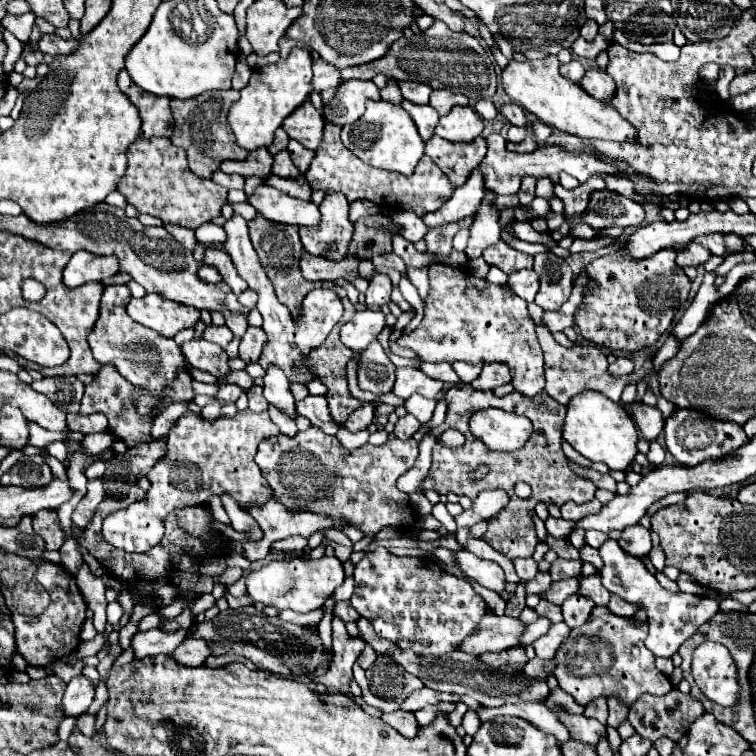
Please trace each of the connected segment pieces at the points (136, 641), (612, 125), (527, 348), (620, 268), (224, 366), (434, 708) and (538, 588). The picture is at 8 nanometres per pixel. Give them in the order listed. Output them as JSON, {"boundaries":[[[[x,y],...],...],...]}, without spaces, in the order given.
{"boundaries":[[[[151,629],[145,633],[135,633],[131,645],[135,647],[135,659],[143,659],[143,655],[159,655],[159,653],[167,653],[171,655],[173,649],[177,649],[185,639],[187,633],[191,633],[189,629],[181,629],[179,633],[167,633],[161,629]]],[[[549,55],[541,61],[529,63],[529,61],[517,61],[513,59],[503,75],[501,83],[505,93],[511,97],[513,103],[521,105],[525,111],[535,115],[539,121],[565,131],[569,135],[581,137],[581,139],[601,139],[601,141],[629,141],[633,143],[637,139],[637,129],[625,121],[611,105],[603,101],[595,101],[591,95],[587,95],[577,83],[567,81],[559,75],[559,61],[555,55]]],[[[431,265],[429,267],[429,299],[425,301],[425,317],[421,325],[411,331],[409,335],[399,339],[399,345],[413,349],[421,361],[465,361],[465,363],[507,363],[511,367],[513,375],[513,387],[523,393],[525,397],[535,397],[537,393],[543,391],[545,387],[545,377],[543,377],[543,357],[541,357],[541,347],[535,337],[535,323],[531,323],[531,315],[527,319],[527,301],[517,297],[507,285],[495,285],[489,283],[487,279],[477,279],[473,273],[447,267],[447,265]]],[[[613,249],[609,255],[589,263],[585,273],[589,281],[583,291],[583,301],[575,311],[575,325],[583,339],[611,351],[635,353],[653,347],[669,329],[675,311],[687,301],[691,289],[691,281],[675,263],[675,251],[669,249],[639,261],[619,257],[619,251]]],[[[193,339],[193,341],[187,341],[181,347],[181,351],[185,359],[191,363],[191,367],[199,371],[207,371],[217,379],[223,379],[231,373],[227,363],[229,361],[227,353],[215,343],[209,343],[205,339]]],[[[453,703],[427,705],[427,707],[423,707],[423,709],[419,709],[419,711],[417,711],[417,721],[419,721],[419,725],[429,725],[429,723],[437,717],[437,713],[441,713],[441,711],[451,713],[453,709],[455,709],[455,705],[453,705]]],[[[537,573],[537,577],[533,579],[533,581],[527,581],[525,583],[525,593],[527,595],[531,595],[531,593],[541,593],[541,591],[547,591],[547,587],[551,585],[551,577],[549,577],[549,573]]]]}

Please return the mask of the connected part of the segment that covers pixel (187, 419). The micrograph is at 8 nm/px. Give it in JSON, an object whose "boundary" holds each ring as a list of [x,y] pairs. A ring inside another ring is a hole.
{"boundary":[[[245,409],[245,411],[239,411],[233,419],[215,419],[211,423],[201,419],[201,415],[185,413],[177,421],[177,425],[171,429],[171,435],[169,435],[169,441],[167,441],[167,449],[169,449],[167,457],[157,461],[157,465],[147,475],[147,479],[151,481],[151,489],[147,491],[147,499],[131,503],[127,509],[111,513],[103,521],[103,529],[101,529],[103,539],[117,549],[123,549],[123,551],[129,551],[129,553],[145,553],[161,541],[163,519],[167,517],[167,513],[171,513],[179,507],[209,507],[209,499],[213,495],[217,495],[217,497],[231,495],[241,509],[265,505],[269,499],[273,499],[273,493],[271,493],[271,487],[263,479],[263,475],[261,475],[261,471],[259,471],[259,467],[253,459],[255,459],[255,453],[257,453],[257,445],[265,437],[271,437],[273,431],[277,433],[277,425],[269,419],[267,411],[255,413],[251,409]]]}

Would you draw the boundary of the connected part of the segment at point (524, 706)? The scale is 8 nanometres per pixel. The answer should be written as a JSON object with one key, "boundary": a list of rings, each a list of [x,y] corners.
{"boundary":[[[519,701],[519,703],[505,703],[505,705],[497,707],[497,709],[489,709],[489,707],[479,709],[481,721],[491,721],[491,719],[495,719],[499,715],[521,717],[525,721],[531,721],[531,725],[535,725],[537,729],[543,729],[545,733],[551,733],[559,743],[571,739],[567,727],[543,703],[523,703],[523,701]]]}

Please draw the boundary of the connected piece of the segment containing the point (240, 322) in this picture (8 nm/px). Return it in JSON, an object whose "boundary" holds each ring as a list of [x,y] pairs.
{"boundary":[[[227,313],[227,327],[233,331],[235,337],[243,337],[245,327],[247,327],[247,319],[241,313]]]}

